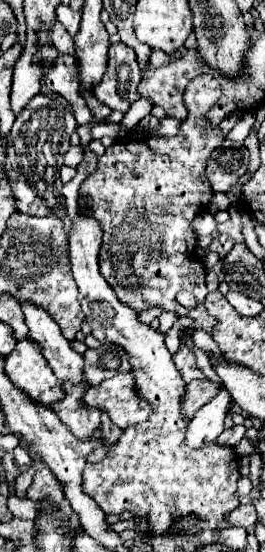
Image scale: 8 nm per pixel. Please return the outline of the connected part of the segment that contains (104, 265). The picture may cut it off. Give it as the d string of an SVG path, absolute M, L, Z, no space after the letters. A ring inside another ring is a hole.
M198 75L190 81L190 85L184 91L184 105L188 109L186 119L180 121L180 131L174 137L142 137L142 139L120 139L106 147L104 155L98 157L98 167L92 175L84 179L80 185L80 197L88 197L86 207L82 207L82 213L90 219L96 219L102 227L104 241L100 247L100 273L110 283L110 287L116 291L118 299L126 305L134 307L136 311L150 309L154 305L164 307L166 311L174 311L180 317L188 315L196 323L188 333L194 329L204 329L210 333L210 327L214 327L214 319L208 315L202 301L208 295L206 289L206 271L201 260L195 257L196 233L192 229L194 217L204 211L214 195L210 181L206 177L206 163L210 159L210 153L224 143L224 133L218 125L208 121L208 111L216 105L218 97L222 95L222 89L218 85L218 79L212 75ZM128 269L130 279L134 281L128 285ZM180 291L190 291L198 299L196 309L186 309L176 301L176 295Z

